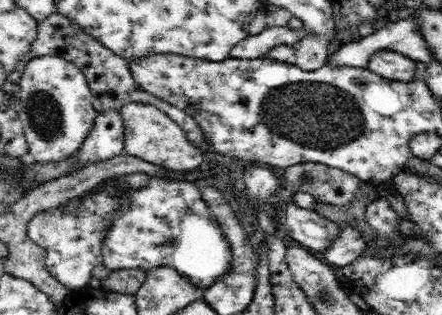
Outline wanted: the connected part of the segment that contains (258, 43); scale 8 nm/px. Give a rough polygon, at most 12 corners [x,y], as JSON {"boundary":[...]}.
{"boundary":[[265,28],[231,49],[230,58],[267,57],[278,45],[293,45],[307,28]]}

